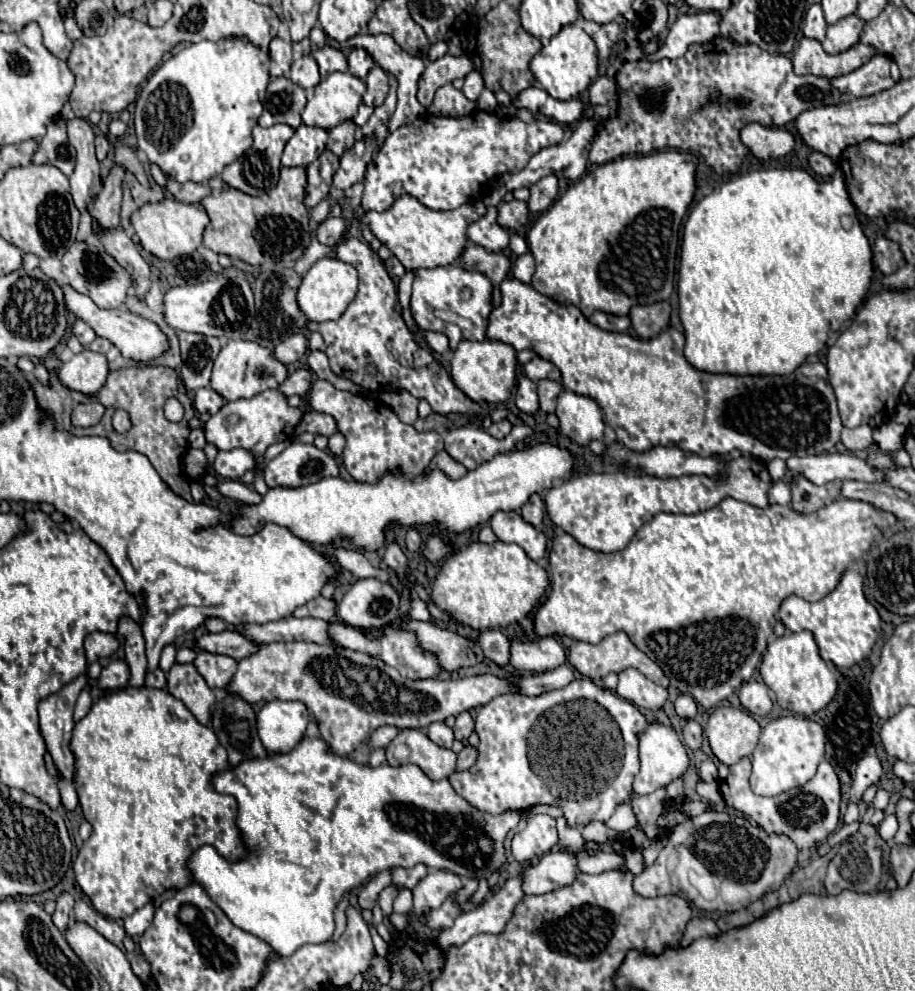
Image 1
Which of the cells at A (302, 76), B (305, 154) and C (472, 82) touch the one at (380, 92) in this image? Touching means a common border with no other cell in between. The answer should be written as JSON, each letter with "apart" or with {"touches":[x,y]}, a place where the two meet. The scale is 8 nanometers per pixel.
{"A":"apart","B":"apart","C":"apart"}

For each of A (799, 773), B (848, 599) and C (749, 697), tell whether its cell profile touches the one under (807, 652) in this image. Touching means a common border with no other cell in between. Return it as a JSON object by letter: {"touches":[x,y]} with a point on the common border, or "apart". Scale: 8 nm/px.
{"A":{"touches":[798,714]},"B":{"touches":[815,642]},"C":{"touches":[769,688]}}

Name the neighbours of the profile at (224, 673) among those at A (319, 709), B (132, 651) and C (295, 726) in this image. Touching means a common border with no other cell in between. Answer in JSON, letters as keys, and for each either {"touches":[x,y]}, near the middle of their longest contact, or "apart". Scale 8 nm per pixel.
{"A":{"touches":[232,676]},"B":"apart","C":"apart"}

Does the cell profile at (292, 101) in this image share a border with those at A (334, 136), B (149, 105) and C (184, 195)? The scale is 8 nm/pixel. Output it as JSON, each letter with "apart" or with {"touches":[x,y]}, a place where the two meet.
{"A":"apart","B":{"touches":[265,93]},"C":"apart"}

